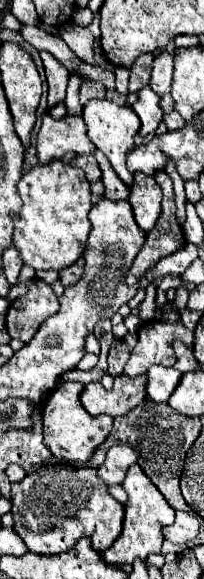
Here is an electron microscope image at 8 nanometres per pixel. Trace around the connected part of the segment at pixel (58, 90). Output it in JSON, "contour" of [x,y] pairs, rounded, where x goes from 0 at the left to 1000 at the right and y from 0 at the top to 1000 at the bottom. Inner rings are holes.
{"contour":[[[191,90],[211,114],[221,114],[221,131],[230,131],[230,145],[240,145],[240,187],[260,187],[270,180],[319,173],[319,155],[328,155],[328,142],[338,142],[338,124],[328,117],[240,90]]]}

